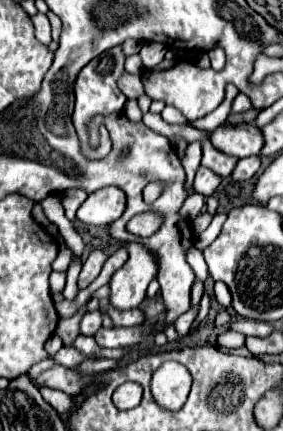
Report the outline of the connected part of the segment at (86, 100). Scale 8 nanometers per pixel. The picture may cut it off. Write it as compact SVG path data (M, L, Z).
M116 46L100 56L96 56L94 60L90 60L82 72L78 74L78 80L74 84L74 94L76 94L76 106L74 106L74 114L72 114L72 124L76 128L76 134L78 134L78 140L80 140L80 148L82 152L86 150L86 158L90 160L100 160L104 156L108 156L110 148L112 148L112 142L108 138L108 130L104 126L100 126L100 146L94 150L88 146L88 136L86 136L86 124L90 120L90 116L94 114L102 114L102 116L110 116L110 114L116 114L124 108L124 102L126 102L126 96L122 94L122 90L118 88L118 80L120 76L124 74L124 52L122 52L122 46Z

